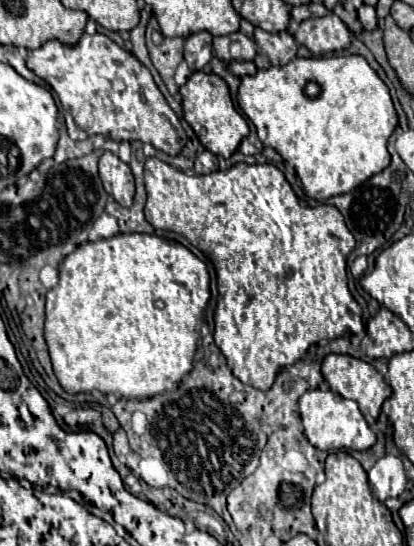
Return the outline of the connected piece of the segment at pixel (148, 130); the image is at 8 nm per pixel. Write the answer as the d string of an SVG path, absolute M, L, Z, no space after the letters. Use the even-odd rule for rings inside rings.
M98 32L92 36L84 34L76 46L64 46L58 40L50 40L42 48L30 50L28 66L36 72L36 76L42 76L42 80L48 82L52 86L52 90L58 94L70 138L82 140L82 138L88 138L94 134L102 134L116 142L140 140L140 142L152 144L154 148L158 148L170 156L178 156L180 150L184 148L186 132L184 132L178 116L168 106L162 92L158 90L150 70L142 62L138 62L138 58L134 58L128 50L124 50L116 42L112 42L108 36L98 34Z

